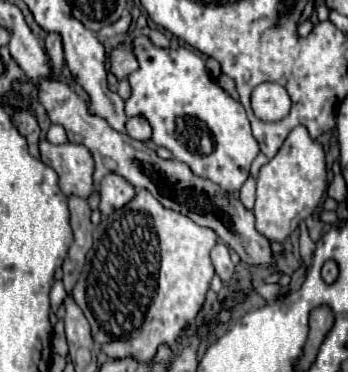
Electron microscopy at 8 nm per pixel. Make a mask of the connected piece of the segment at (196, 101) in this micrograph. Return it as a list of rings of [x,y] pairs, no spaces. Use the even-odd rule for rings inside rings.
[[[137,35],[133,39],[133,55],[139,67],[127,77],[131,85],[131,95],[125,101],[127,117],[145,117],[153,127],[151,141],[155,145],[167,147],[175,159],[191,165],[191,169],[195,169],[195,173],[199,173],[201,177],[223,185],[223,189],[227,189],[229,193],[239,191],[249,177],[253,159],[259,155],[259,143],[251,133],[251,125],[243,105],[219,87],[219,83],[207,73],[205,61],[191,49],[161,49],[153,45],[147,35]],[[185,115],[195,117],[209,127],[213,135],[211,155],[193,153],[179,141],[175,133],[175,119]]]

